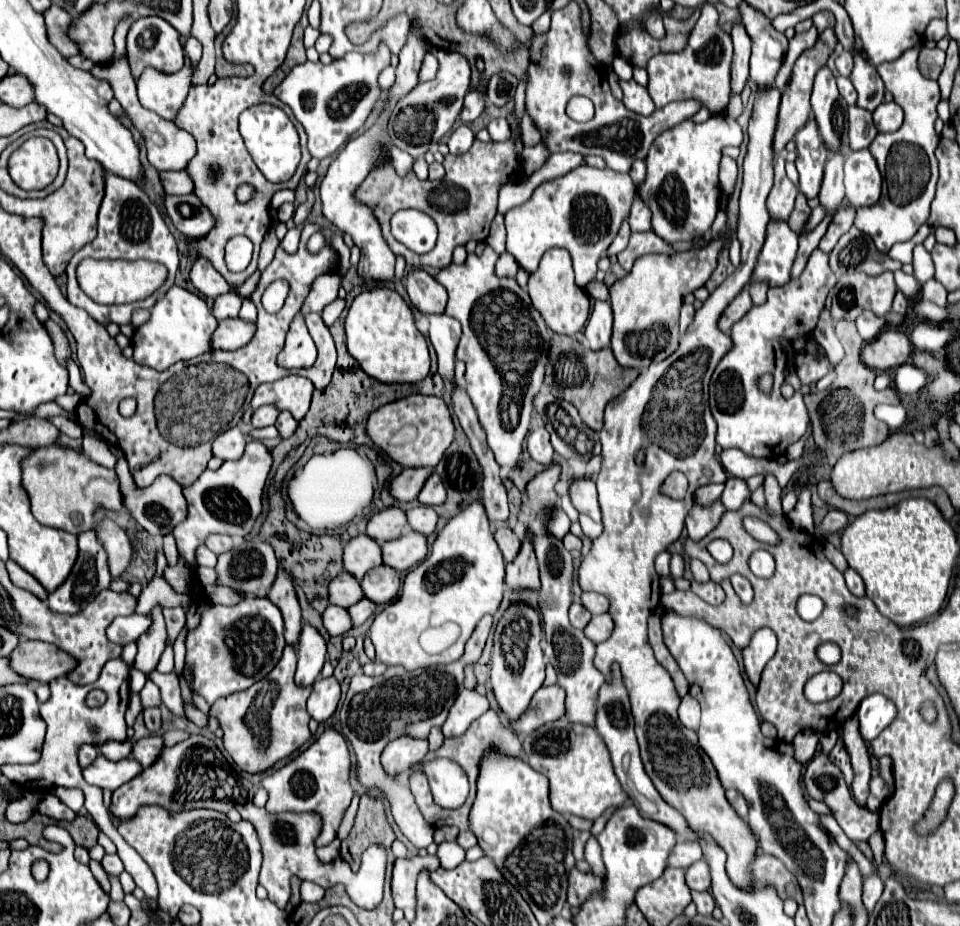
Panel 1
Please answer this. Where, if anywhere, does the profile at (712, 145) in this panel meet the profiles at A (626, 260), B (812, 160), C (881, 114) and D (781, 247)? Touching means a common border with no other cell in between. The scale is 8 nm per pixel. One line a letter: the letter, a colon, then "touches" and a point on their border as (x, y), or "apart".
A: touches (661, 237)
B: apart
C: apart
D: apart

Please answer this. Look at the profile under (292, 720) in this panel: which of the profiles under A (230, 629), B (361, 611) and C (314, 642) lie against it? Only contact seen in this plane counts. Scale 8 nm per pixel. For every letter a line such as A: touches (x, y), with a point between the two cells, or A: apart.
A: touches (255, 682)
B: apart
C: touches (295, 670)

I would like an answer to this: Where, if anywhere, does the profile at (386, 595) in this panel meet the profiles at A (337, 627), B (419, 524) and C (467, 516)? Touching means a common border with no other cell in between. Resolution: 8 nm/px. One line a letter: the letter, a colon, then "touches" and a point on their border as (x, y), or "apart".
A: apart
B: apart
C: touches (398, 594)

